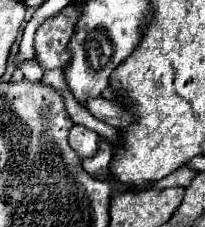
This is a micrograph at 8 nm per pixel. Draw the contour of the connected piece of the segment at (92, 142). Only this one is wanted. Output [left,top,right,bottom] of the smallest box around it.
[69,125,99,159]

